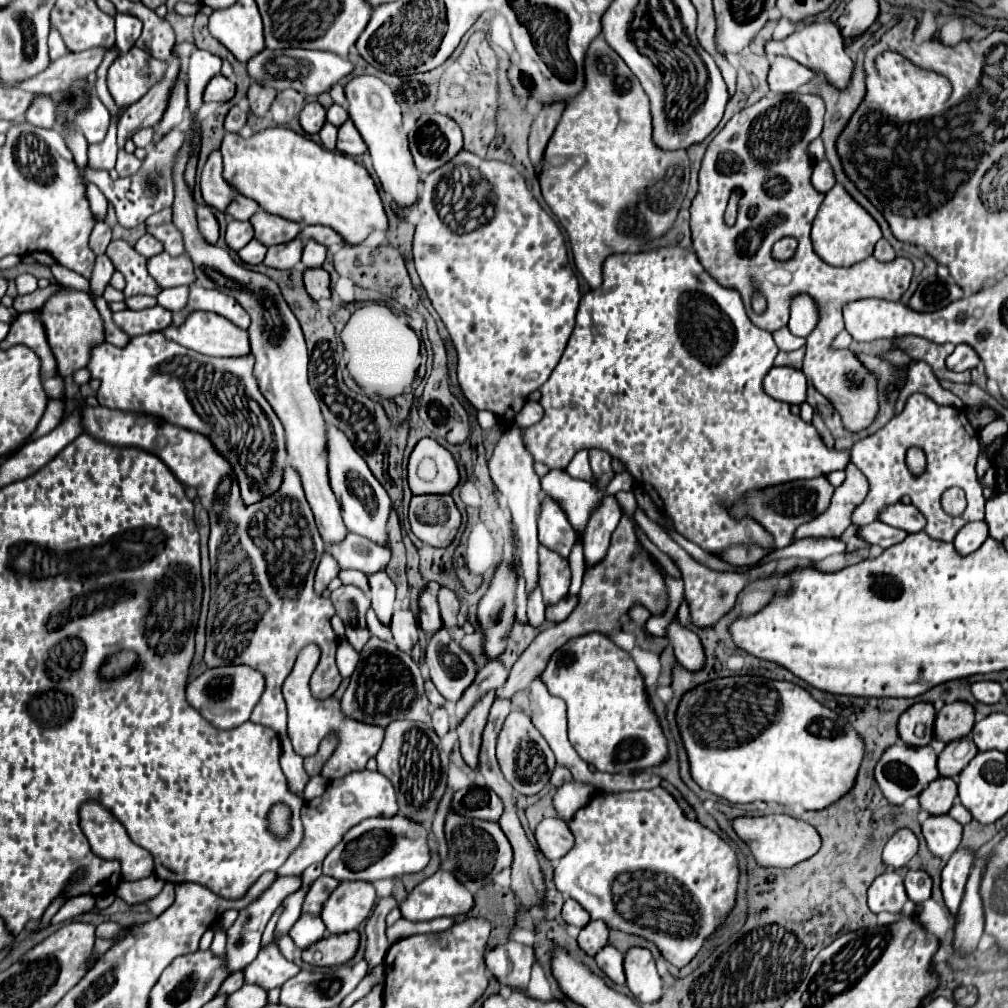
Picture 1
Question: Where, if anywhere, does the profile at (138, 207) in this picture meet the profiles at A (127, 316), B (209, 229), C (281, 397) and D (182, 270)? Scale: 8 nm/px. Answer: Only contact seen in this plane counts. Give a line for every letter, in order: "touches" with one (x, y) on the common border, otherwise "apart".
A: apart
B: apart
C: touches (173, 167)
D: apart

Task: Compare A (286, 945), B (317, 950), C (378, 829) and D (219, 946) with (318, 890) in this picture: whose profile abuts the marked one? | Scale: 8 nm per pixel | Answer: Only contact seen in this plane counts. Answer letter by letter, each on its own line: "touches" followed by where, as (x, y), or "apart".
A: apart
B: apart
C: touches (331, 876)
D: apart

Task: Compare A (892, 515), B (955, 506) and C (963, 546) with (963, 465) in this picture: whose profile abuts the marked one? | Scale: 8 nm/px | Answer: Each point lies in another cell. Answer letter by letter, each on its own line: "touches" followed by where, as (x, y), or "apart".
A: touches (921, 514)
B: touches (964, 497)
C: touches (966, 524)

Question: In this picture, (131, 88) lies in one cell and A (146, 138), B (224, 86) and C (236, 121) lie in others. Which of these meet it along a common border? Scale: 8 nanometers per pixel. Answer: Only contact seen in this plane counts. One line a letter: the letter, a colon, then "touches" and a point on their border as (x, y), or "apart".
A: apart
B: apart
C: apart

